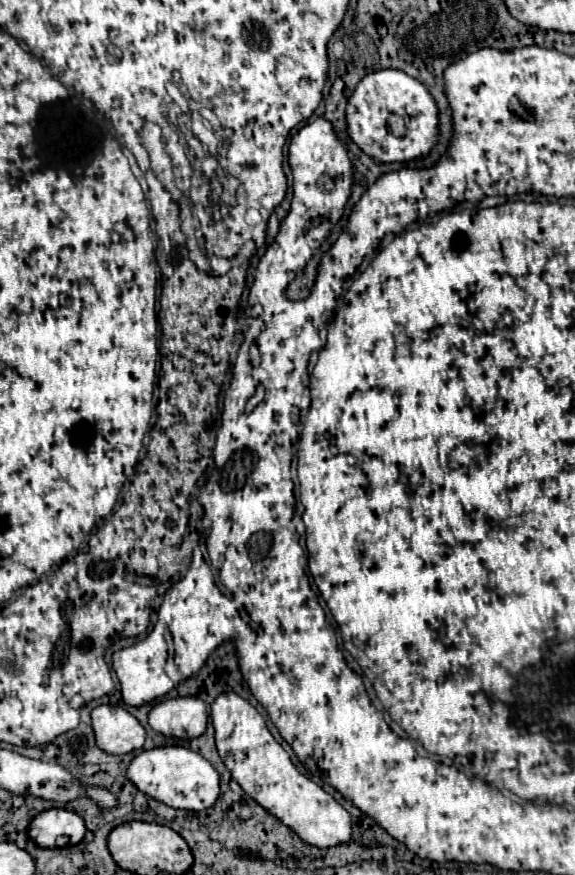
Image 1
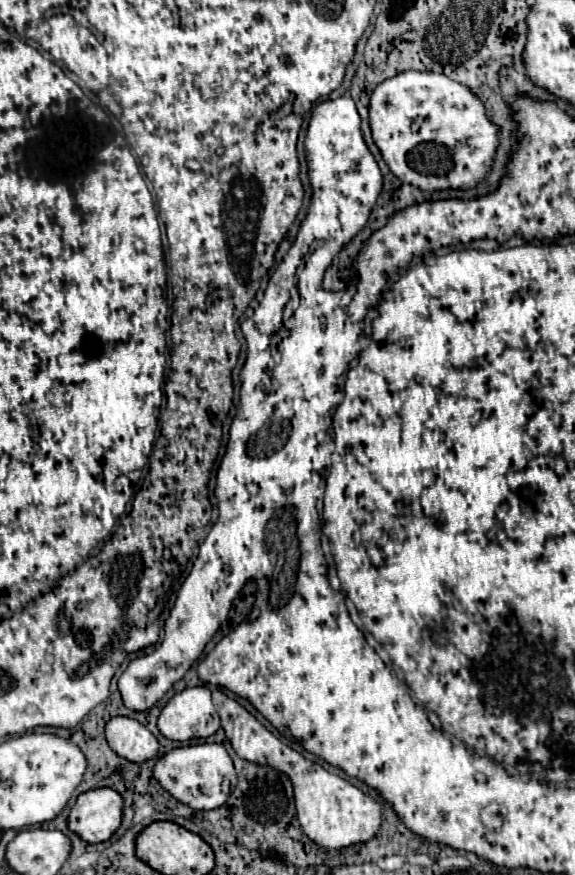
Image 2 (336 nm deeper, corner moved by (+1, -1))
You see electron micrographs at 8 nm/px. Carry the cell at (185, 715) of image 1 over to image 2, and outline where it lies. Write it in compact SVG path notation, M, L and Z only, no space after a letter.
M196 686L196 688L186 688L170 698L170 702L162 708L158 716L158 730L168 738L176 742L186 742L192 740L194 736L198 738L208 738L220 728L220 718L216 714L216 708L212 706L210 700L210 690L206 686Z

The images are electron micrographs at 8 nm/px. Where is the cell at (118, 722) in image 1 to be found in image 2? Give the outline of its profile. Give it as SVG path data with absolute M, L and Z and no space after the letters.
M114 716L106 724L108 746L122 758L142 764L156 756L158 740L154 734L134 718Z

